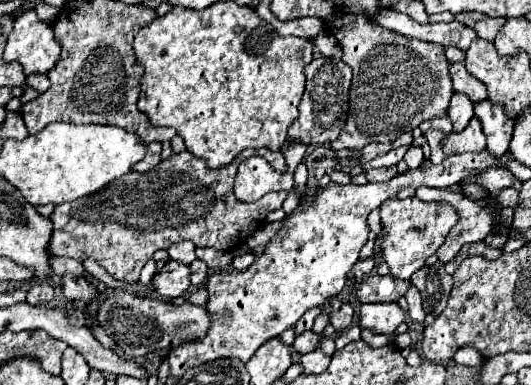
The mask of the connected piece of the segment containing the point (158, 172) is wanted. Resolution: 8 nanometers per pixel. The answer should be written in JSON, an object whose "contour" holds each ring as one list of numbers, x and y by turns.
{"contour":[[191,152,171,154,167,160,161,160,149,172,131,172,123,178,111,182,103,190,87,198,77,198,75,202,63,202,63,206,55,206,53,214,49,216,53,222,51,246,47,252,53,256,71,256,75,260,95,258,113,278,125,280,129,284,139,280,139,272,145,262,153,256,155,250,167,250,171,244,181,240,191,240,195,246,209,246,215,250,231,250,233,246,241,244,253,230,257,230,265,216,277,208,281,208,283,200,287,198,285,192,269,192,257,202,239,202,233,198,233,180,237,174,237,166,243,162,245,152,237,156,231,164,211,170,207,164,193,156]]}

